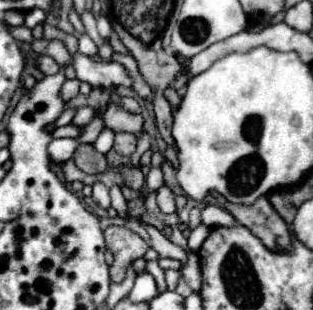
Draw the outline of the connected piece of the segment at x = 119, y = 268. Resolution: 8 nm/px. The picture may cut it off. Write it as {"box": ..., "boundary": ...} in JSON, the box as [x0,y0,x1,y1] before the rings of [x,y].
{"box":[105,227,149,283],"boundary":[[[107,227],[105,231],[105,243],[111,249],[111,253],[115,255],[113,267],[111,267],[111,281],[121,283],[125,277],[125,269],[129,263],[133,263],[135,259],[143,257],[145,251],[149,249],[149,245],[133,231],[129,231],[127,227]]]}

